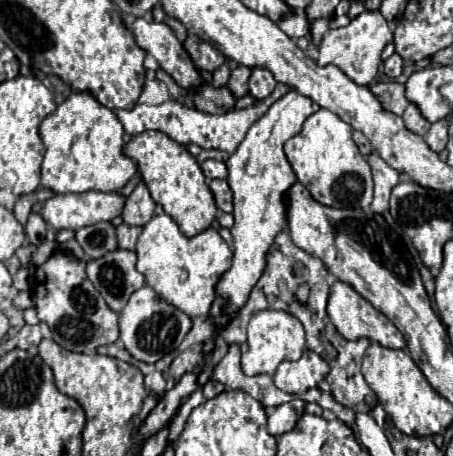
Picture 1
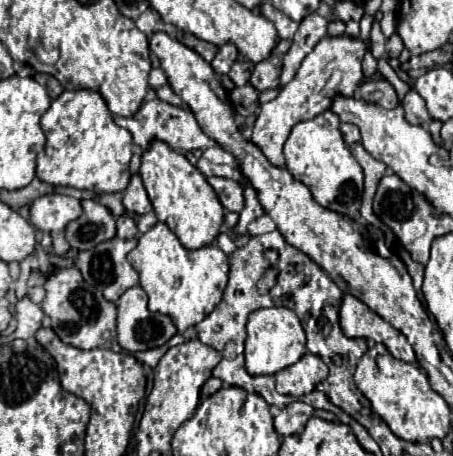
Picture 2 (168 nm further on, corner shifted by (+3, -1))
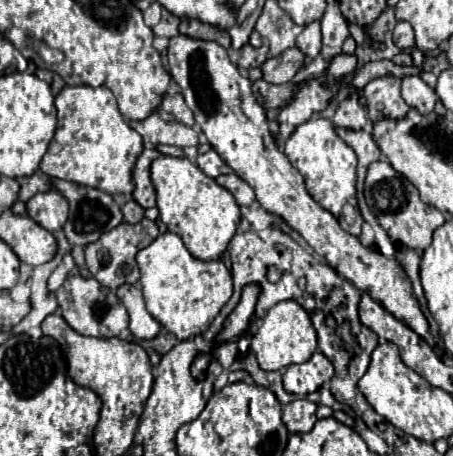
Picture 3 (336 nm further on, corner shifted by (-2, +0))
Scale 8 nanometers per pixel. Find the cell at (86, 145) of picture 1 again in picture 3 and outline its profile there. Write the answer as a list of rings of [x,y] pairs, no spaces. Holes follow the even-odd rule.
[[[66,85],[56,97],[58,127],[40,161],[40,169],[48,177],[74,181],[78,185],[96,187],[110,195],[130,197],[134,191],[132,169],[142,153],[142,137],[128,125],[116,105],[116,97],[108,87],[70,87]]]

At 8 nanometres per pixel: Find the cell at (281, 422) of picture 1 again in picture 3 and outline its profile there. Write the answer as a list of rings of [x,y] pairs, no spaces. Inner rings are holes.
[[[298,398],[284,407],[282,419],[288,427],[290,433],[308,433],[316,419],[316,403],[308,401],[306,398]]]

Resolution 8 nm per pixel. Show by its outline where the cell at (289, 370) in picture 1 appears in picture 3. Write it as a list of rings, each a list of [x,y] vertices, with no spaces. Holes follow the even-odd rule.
[[[316,351],[306,363],[290,365],[284,369],[284,389],[292,395],[306,397],[320,389],[322,383],[330,381],[332,375],[332,363],[320,351]]]

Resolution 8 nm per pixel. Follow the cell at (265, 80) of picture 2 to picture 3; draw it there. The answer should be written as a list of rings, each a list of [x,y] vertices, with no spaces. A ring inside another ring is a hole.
[[[288,49],[284,53],[290,53],[290,59],[276,59],[276,57],[272,57],[272,59],[268,59],[262,65],[264,79],[268,83],[286,83],[286,81],[292,81],[294,75],[302,69],[306,55],[300,49]]]

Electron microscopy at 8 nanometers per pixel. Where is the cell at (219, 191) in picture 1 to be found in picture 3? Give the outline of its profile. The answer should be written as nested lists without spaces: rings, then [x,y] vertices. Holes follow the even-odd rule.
[[[230,173],[230,175],[220,175],[218,179],[218,185],[222,185],[222,187],[226,187],[232,195],[234,195],[234,199],[238,201],[238,205],[252,205],[254,203],[254,189],[246,183],[246,181],[242,181],[236,173]]]

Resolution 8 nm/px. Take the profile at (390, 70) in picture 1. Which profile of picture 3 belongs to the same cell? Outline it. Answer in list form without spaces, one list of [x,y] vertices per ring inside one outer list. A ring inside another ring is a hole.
[[[398,21],[394,29],[394,43],[400,49],[410,49],[414,47],[414,29],[408,21]]]

